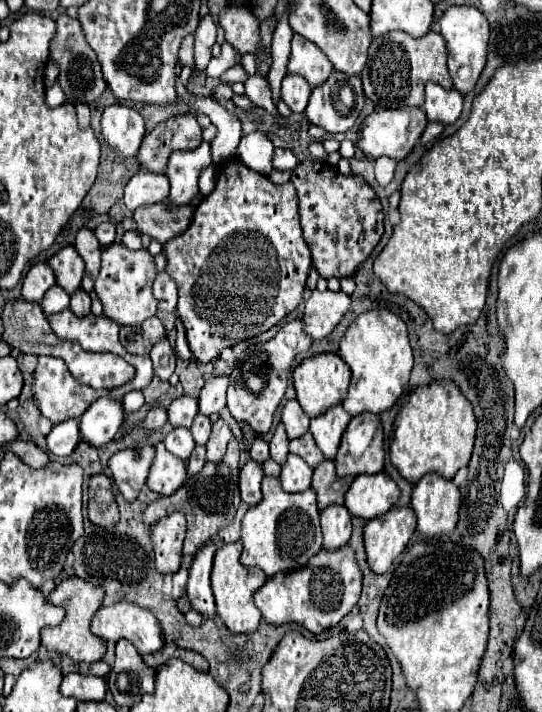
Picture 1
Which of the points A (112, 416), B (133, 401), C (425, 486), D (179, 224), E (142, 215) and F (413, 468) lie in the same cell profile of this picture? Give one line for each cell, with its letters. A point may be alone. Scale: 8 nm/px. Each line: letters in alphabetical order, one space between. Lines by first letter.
A
B
C
D E
F

